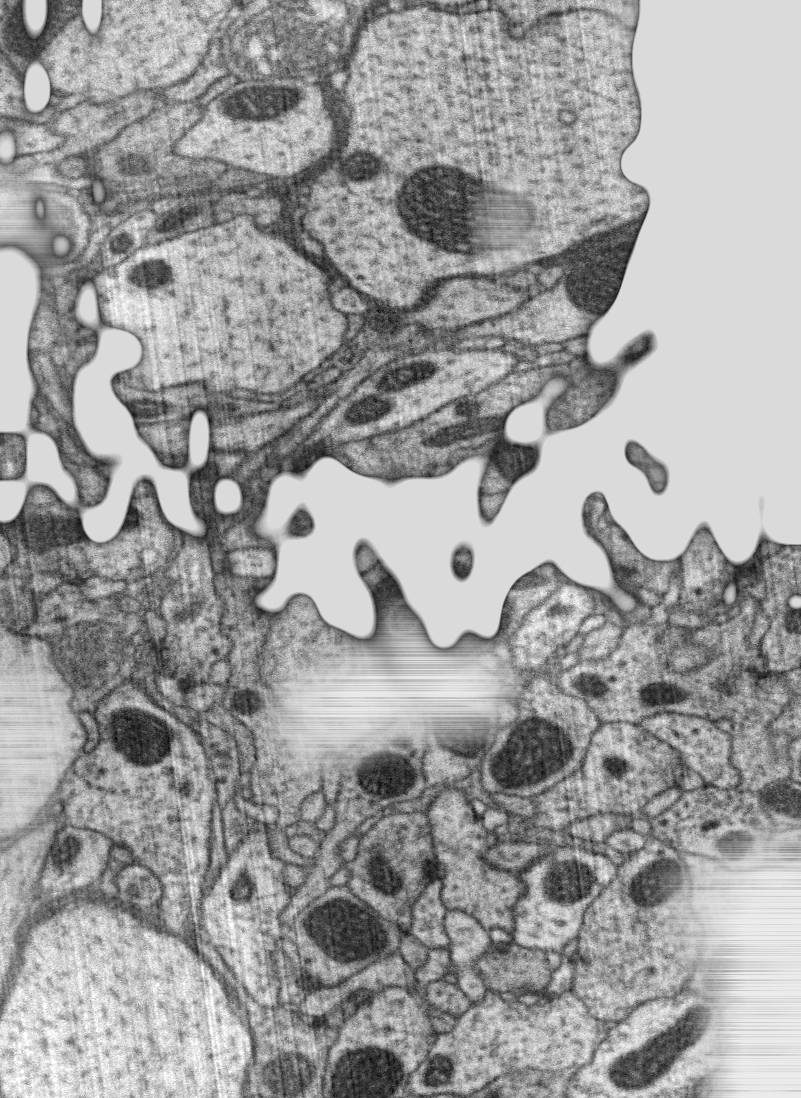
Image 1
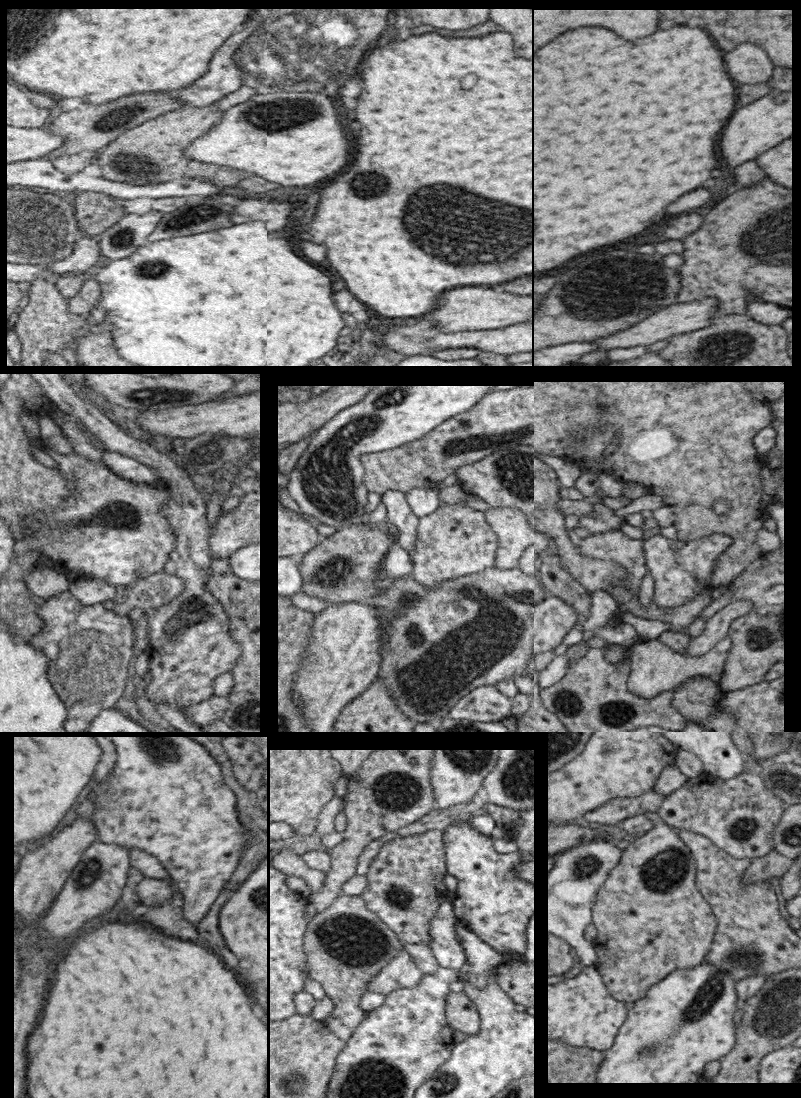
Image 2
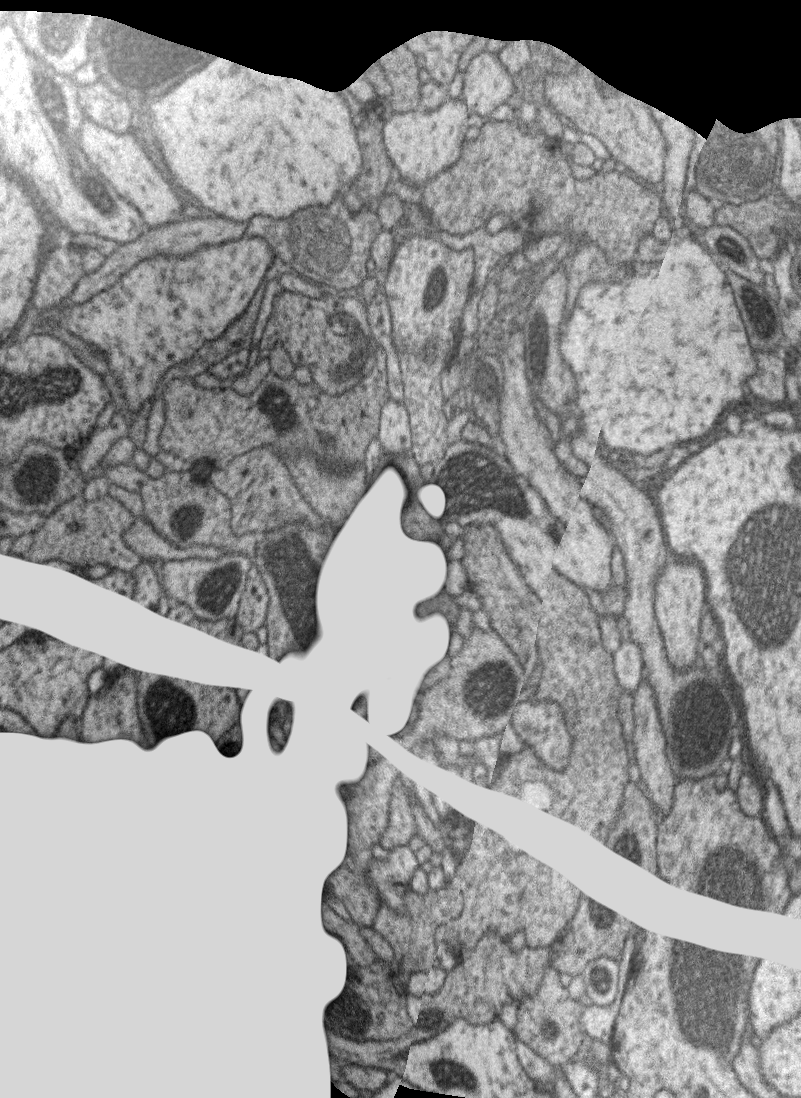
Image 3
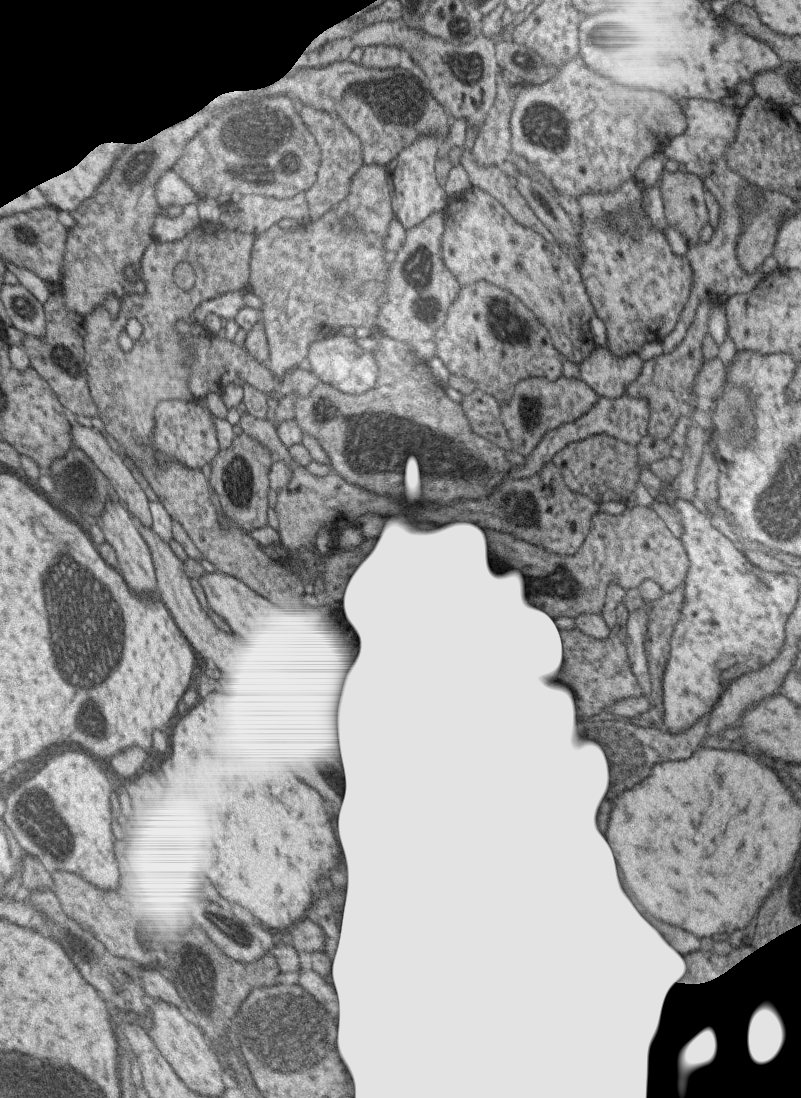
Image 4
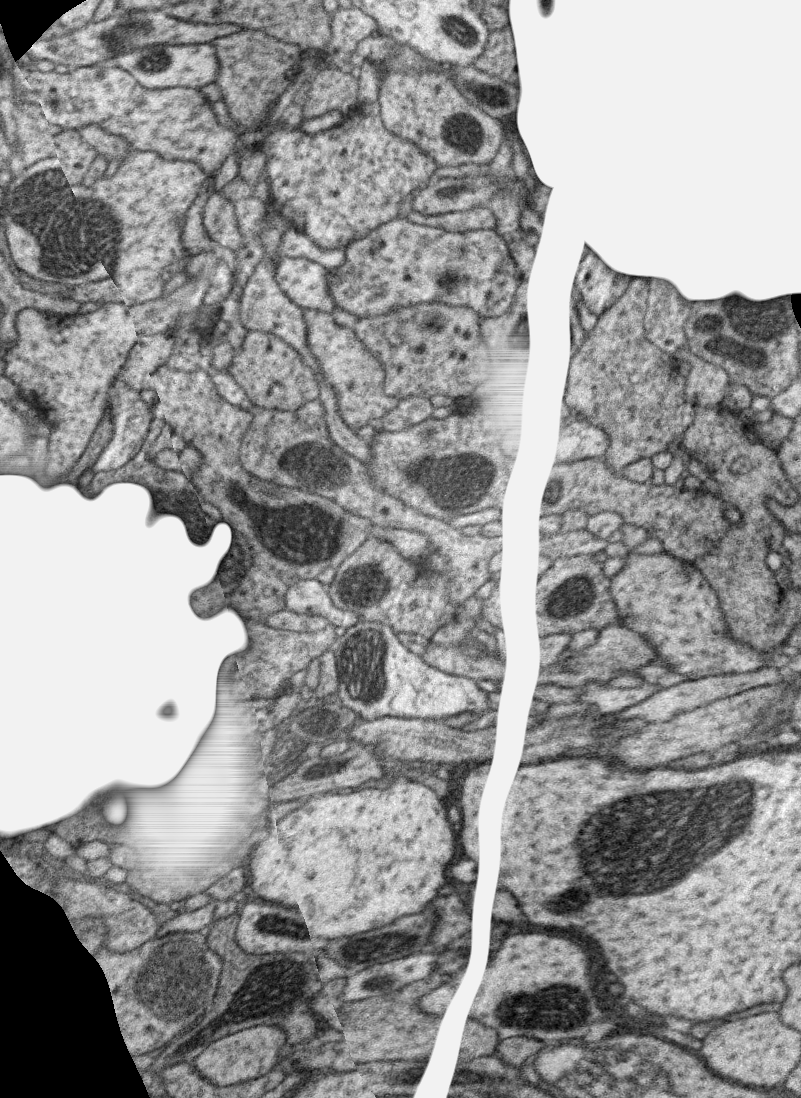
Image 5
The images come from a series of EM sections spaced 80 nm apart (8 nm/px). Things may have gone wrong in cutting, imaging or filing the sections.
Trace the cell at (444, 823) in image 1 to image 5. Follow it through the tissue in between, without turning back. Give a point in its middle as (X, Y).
(333, 185)

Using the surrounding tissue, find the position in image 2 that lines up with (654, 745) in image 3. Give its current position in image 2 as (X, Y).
(628, 329)

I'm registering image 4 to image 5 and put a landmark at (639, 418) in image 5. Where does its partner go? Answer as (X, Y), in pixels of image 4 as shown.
(292, 294)

